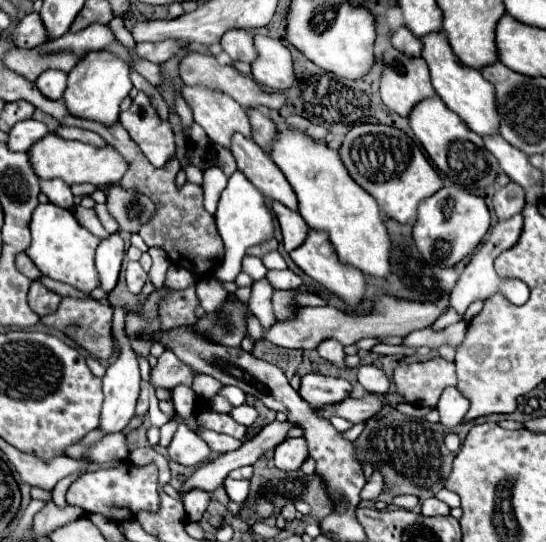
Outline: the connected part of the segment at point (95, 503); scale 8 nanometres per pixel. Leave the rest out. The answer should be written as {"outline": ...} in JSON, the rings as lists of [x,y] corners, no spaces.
{"outline":[[[120,460],[112,468],[98,468],[94,472],[84,472],[78,476],[66,492],[68,504],[82,508],[86,514],[102,514],[118,524],[134,520],[140,510],[156,512],[160,508],[158,494],[158,470],[156,464],[136,466],[134,462]]]}

